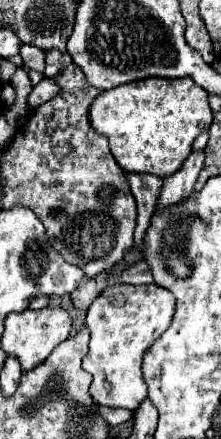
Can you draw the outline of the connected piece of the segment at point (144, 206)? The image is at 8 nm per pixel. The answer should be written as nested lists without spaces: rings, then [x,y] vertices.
[[[127,173],[127,181],[137,201],[137,227],[133,235],[133,241],[135,241],[133,247],[139,247],[143,243],[143,235],[151,223],[151,217],[157,209],[157,197],[159,197],[159,187],[163,187],[163,179],[155,175]]]

